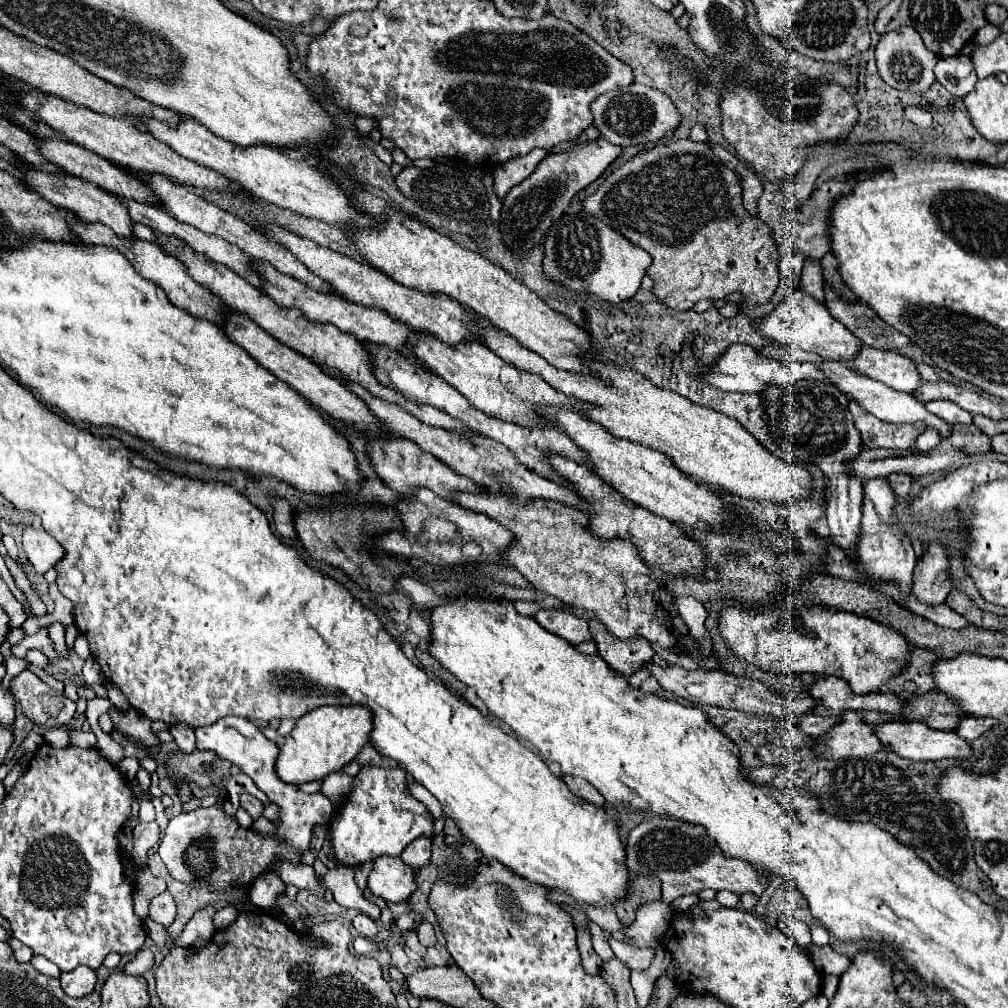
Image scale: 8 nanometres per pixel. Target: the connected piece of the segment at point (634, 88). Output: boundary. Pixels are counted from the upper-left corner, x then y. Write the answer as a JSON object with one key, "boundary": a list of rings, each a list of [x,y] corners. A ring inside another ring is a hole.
{"boundary":[[[640,83],[614,89],[598,97],[592,105],[592,113],[594,113],[594,125],[600,129],[602,137],[620,147],[656,143],[664,135],[672,133],[680,125],[680,119],[682,119],[678,113],[678,107],[670,101],[666,93],[660,93],[658,89],[640,85]]]}

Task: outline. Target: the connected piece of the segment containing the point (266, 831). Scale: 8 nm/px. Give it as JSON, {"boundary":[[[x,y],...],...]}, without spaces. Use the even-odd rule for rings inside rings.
{"boundary":[[[263,816],[254,821],[251,828],[258,831],[258,833],[262,833],[262,835],[272,836],[275,833],[274,825]]]}

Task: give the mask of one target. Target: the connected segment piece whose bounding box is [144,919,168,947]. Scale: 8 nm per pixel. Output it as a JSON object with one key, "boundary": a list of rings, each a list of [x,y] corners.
{"boundary":[[[146,919],[146,923],[144,923],[144,927],[146,927],[146,931],[148,931],[148,935],[154,939],[154,943],[156,945],[166,945],[168,943],[168,933],[166,933],[166,929],[162,929],[160,925],[156,925],[152,919]]]}

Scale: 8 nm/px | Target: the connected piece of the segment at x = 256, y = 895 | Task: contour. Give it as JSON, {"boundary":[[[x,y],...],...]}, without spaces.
{"boundary":[[[268,871],[268,873],[264,873],[262,877],[258,877],[254,881],[254,885],[250,889],[250,901],[256,907],[272,909],[276,905],[278,895],[282,895],[282,893],[284,893],[282,879],[274,871]]]}

